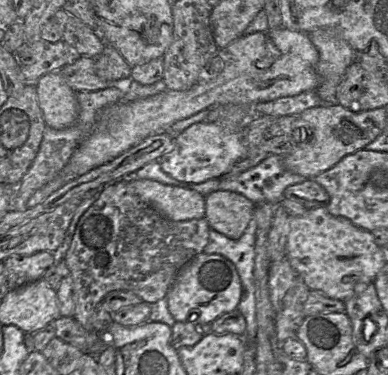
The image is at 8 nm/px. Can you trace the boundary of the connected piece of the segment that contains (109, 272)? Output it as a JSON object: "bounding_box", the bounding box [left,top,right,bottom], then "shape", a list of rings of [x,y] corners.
{"bounding_box":[63,178,210,332],"shape":[[[129,178],[111,182],[100,189],[94,203],[79,218],[63,258],[72,277],[73,318],[89,332],[95,332],[91,326],[91,316],[109,292],[129,291],[142,302],[155,303],[166,297],[178,272],[203,253],[208,243],[210,227],[205,218],[187,221],[166,218],[137,196]]]}

